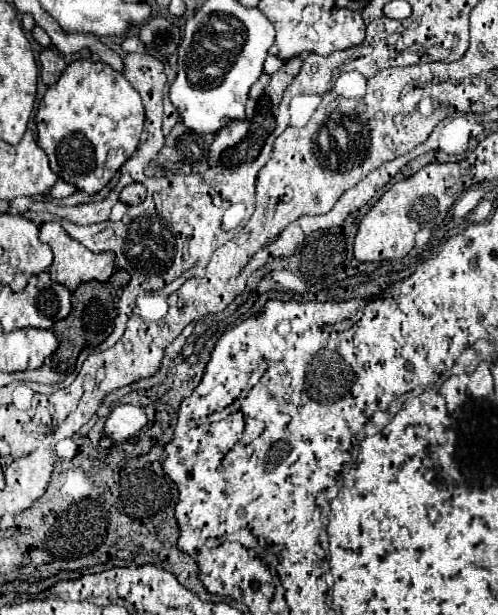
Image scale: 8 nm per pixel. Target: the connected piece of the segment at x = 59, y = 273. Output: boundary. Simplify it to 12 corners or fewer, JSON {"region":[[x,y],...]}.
{"region":[[59,222],[41,224],[41,242],[55,262],[53,282],[69,290],[107,282],[115,254],[95,254],[69,238]]}

